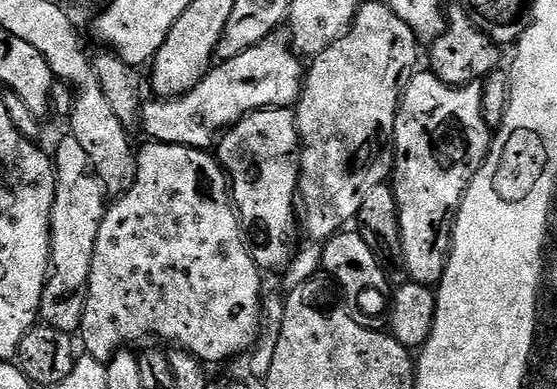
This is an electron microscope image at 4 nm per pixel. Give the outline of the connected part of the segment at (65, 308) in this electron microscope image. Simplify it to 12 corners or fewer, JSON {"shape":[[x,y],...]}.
{"shape":[[73,136],[52,150],[50,272],[38,313],[81,331],[108,209],[106,185]]}

